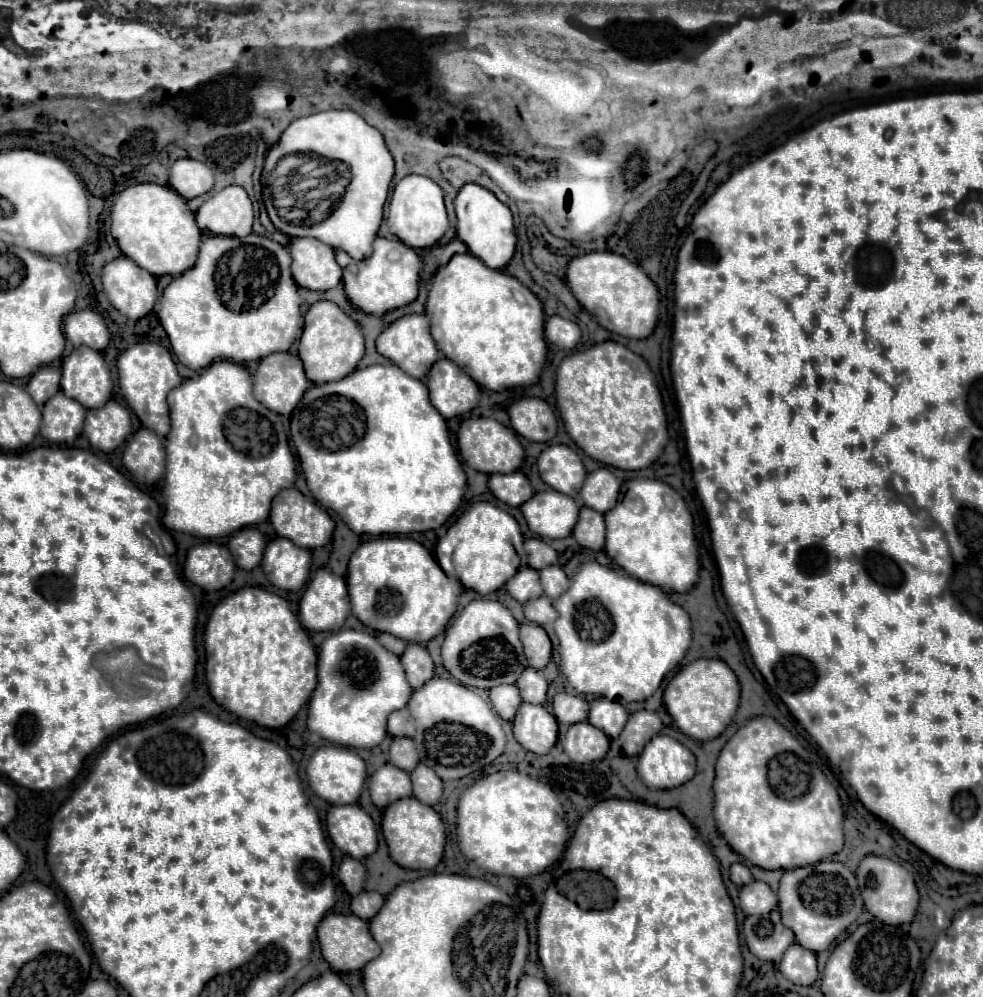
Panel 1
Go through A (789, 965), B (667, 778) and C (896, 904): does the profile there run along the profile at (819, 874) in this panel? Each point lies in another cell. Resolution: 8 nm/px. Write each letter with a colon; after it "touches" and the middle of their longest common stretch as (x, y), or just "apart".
A: touches (806, 948)
B: apart
C: touches (860, 892)

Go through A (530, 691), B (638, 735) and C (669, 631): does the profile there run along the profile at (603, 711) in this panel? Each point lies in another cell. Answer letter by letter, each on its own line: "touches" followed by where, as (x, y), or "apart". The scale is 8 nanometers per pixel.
A: apart
B: touches (622, 729)
C: touches (608, 698)

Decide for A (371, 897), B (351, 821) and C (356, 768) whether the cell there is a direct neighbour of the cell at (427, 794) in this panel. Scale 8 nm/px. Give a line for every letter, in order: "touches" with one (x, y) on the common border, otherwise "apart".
A: apart
B: apart
C: apart

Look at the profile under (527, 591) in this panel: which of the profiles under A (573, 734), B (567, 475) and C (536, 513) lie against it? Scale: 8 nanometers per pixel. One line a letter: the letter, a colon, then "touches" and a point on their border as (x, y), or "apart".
A: apart
B: apart
C: apart

